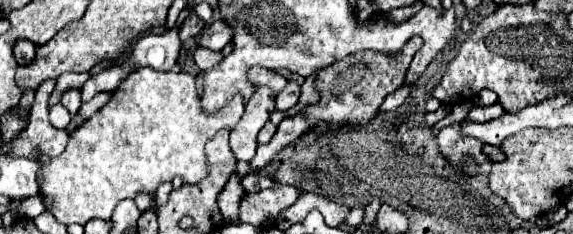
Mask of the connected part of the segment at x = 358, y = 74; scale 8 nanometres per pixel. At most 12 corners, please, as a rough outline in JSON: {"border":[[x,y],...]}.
{"border":[[413,36],[395,54],[359,50],[319,70],[319,102],[283,118],[251,168],[323,122],[367,124],[403,84]]}

